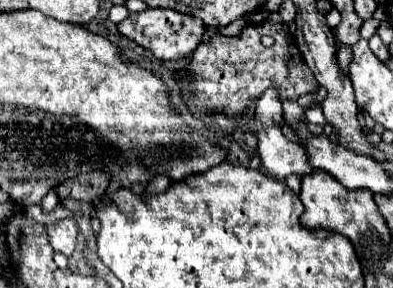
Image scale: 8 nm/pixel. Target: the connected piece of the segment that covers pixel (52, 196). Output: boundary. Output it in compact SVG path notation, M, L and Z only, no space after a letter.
M57 187L51 188L49 192L42 198L40 205L44 211L52 211L59 203L57 196Z

